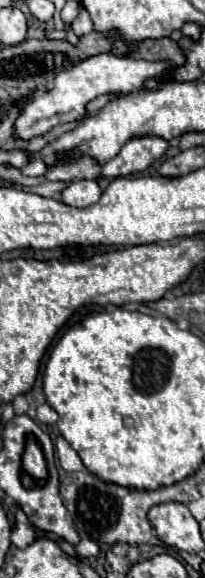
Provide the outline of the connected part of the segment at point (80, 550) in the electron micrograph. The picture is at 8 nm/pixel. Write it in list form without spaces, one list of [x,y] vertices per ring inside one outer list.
[[[90,538],[82,539],[79,544],[75,546],[75,549],[78,555],[82,557],[96,557],[100,552],[96,541],[92,541]]]

